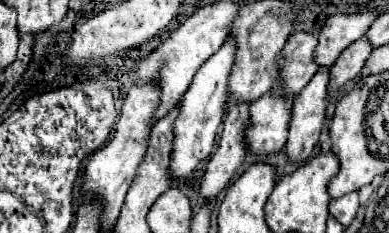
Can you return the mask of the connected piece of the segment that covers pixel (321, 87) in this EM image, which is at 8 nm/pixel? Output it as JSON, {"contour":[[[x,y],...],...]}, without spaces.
{"contour":[[[321,68],[313,80],[303,88],[293,100],[293,118],[289,122],[287,156],[293,162],[303,162],[311,156],[315,144],[319,142],[321,128],[325,124],[327,110],[327,90],[331,68]]]}

